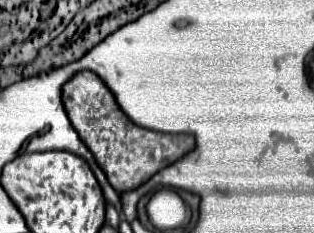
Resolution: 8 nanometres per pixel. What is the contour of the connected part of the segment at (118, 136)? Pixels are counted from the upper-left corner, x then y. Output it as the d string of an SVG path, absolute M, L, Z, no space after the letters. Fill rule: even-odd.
M79 71L63 85L63 105L81 141L93 153L107 181L117 193L137 189L159 169L175 163L195 147L193 135L167 135L137 127L115 103L113 93L93 71Z

